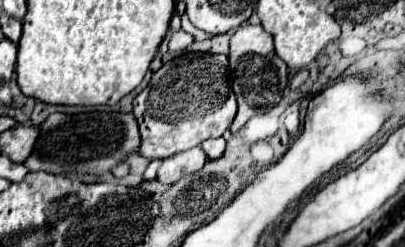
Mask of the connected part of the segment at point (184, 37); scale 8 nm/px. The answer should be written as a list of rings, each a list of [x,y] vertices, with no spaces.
[[[180,30],[180,32],[172,34],[168,48],[170,48],[170,52],[184,52],[192,42],[194,42],[194,38],[190,34],[186,34],[186,32]]]

